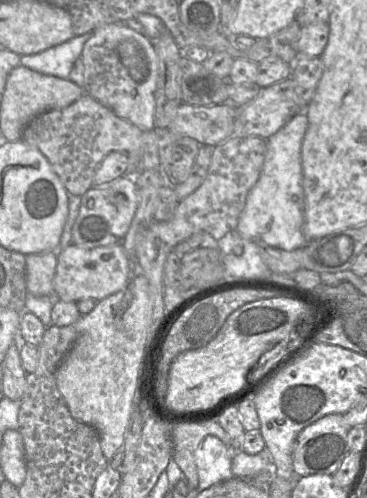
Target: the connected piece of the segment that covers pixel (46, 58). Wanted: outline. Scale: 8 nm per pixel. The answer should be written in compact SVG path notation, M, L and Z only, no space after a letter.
M87 32L40 53L23 55L20 64L44 75L68 79L75 61L81 57L83 47L92 34Z

